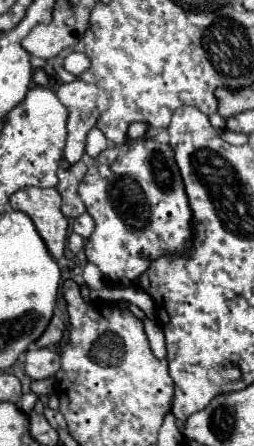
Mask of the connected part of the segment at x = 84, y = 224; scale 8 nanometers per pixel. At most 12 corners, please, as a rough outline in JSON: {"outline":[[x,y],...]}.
{"outline":[[89,213],[73,221],[73,231],[87,239],[95,229]]}

